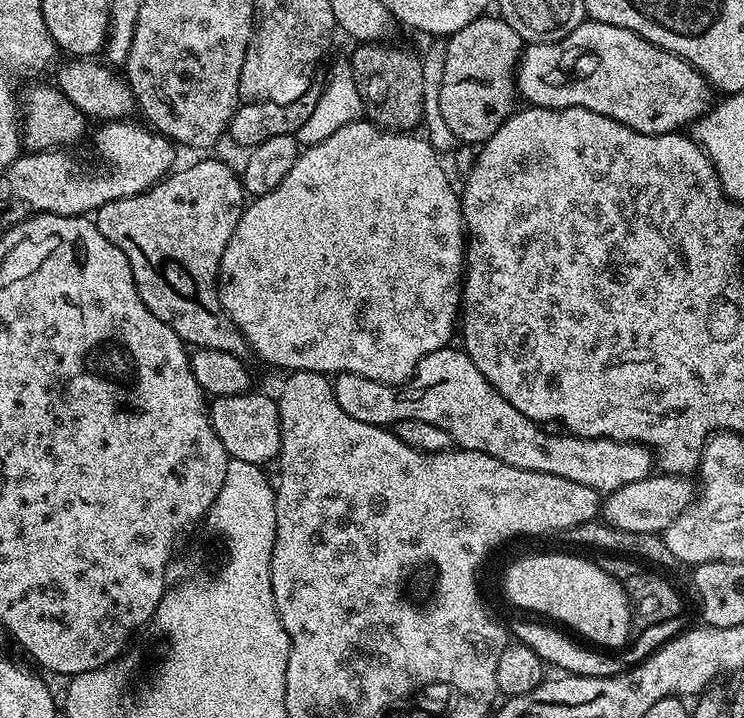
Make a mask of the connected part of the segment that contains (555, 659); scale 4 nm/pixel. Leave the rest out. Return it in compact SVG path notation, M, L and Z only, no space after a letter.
M536 618L524 619L528 620L520 620L516 625L511 625L511 635L519 643L530 646L530 650L534 650L534 654L538 654L538 658L542 658L545 665L552 667L553 664L554 667L560 668L556 670L569 676L617 676L619 672L627 672L628 669L635 668L637 664L644 661L653 652L657 652L669 640L676 639L682 631L679 619L658 622L654 626L639 629L625 647L607 652L597 650L592 646L585 646L579 639L573 638L567 631L561 630L551 623L541 622Z

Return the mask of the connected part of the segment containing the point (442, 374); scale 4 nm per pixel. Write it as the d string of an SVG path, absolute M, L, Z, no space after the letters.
M439 348L434 354L426 354L426 358L420 360L418 374L402 384L379 384L358 374L341 372L331 381L332 393L338 398L338 406L342 406L350 418L358 418L358 422L395 426L406 418L418 418L418 422L430 422L446 430L453 445L485 452L522 470L558 474L558 478L582 482L582 486L590 486L601 494L653 475L654 457L643 444L544 433L537 421L514 410L514 406L486 382L482 370L474 366L467 352L456 348Z

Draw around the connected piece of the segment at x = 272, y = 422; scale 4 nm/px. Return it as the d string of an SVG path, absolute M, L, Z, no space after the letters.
M257 390L243 392L240 396L217 396L211 401L210 415L218 442L228 451L229 457L261 466L275 461L282 446L280 405L275 399L263 396Z

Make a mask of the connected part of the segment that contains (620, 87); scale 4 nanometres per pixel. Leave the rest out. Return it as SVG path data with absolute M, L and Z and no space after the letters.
M585 19L566 38L553 44L528 44L516 67L516 90L525 105L534 108L585 108L606 114L642 134L680 132L693 125L714 104L714 89L702 73L681 56L654 46L622 26Z

